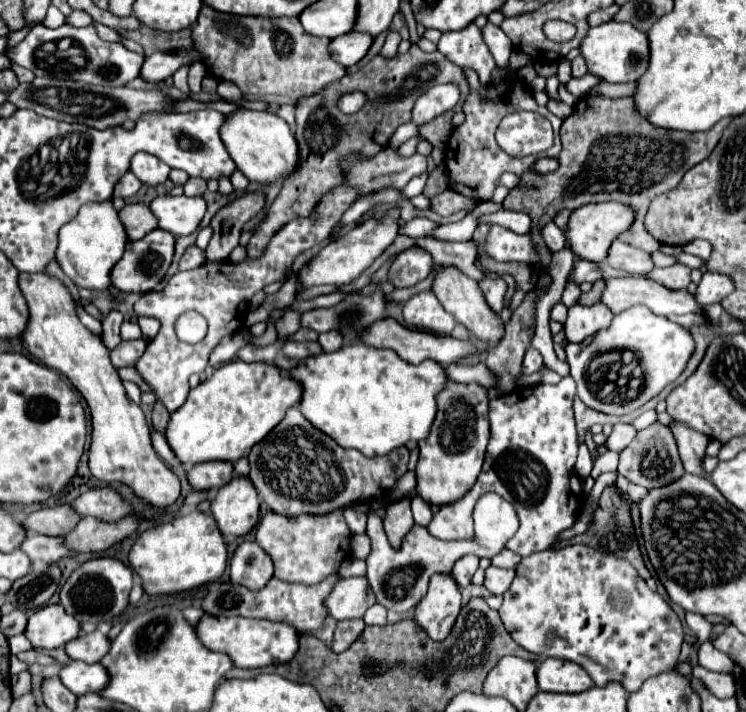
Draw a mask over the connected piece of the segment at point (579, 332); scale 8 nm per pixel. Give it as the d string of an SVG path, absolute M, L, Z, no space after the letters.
M602 303L596 305L574 305L568 309L568 319L564 323L564 333L568 341L580 343L600 329L606 329L612 321L612 311Z

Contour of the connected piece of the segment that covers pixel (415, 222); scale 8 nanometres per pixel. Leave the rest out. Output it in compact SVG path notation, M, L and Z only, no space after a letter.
M418 217L407 222L404 227L400 227L399 234L420 238L426 236L438 226L439 224L434 223L425 217Z

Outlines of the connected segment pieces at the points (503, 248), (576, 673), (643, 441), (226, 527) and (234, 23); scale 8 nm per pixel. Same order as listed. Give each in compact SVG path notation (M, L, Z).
M496 223L490 225L486 237L486 253L496 261L536 261L536 253L528 235L516 235Z
M544 659L536 671L540 691L554 693L582 693L594 687L590 675L576 663L566 659Z
M652 423L650 427L638 431L636 439L620 453L618 473L646 489L666 487L666 483L674 483L676 479L680 479L680 475L684 475L684 467L678 457L678 447L672 431L662 423Z
M234 477L212 499L212 515L222 535L242 537L258 523L260 501L248 477Z
M202 7L196 21L196 51L208 73L220 81L234 81L244 95L284 95L292 101L320 93L328 83L344 77L344 67L334 63L328 53L328 39L308 35L298 17L248 17L220 13L212 7Z

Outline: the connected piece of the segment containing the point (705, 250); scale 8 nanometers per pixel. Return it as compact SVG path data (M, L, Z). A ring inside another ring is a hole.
M697 239L685 245L683 250L707 261L711 255L712 246L706 240Z

